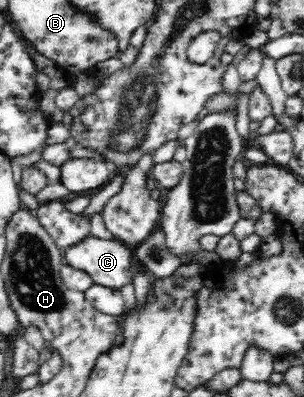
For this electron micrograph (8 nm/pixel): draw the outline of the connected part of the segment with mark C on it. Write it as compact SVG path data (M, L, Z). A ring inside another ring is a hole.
M86 237L66 249L64 260L65 264L88 273L94 284L106 288L120 289L133 280L135 259L122 241Z

